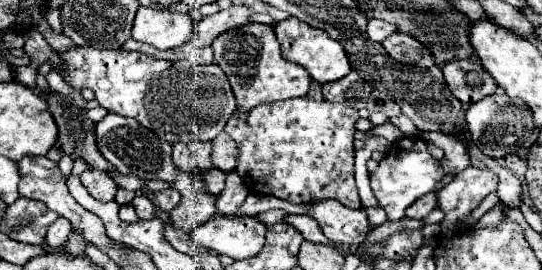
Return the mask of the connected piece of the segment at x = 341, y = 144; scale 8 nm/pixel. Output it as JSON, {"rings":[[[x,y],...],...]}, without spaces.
{"rings":[[[312,81],[308,97],[264,103],[246,113],[234,113],[224,131],[240,143],[236,173],[250,193],[272,195],[292,203],[336,199],[360,209],[354,183],[354,123],[358,111],[322,97],[320,83]]]}

